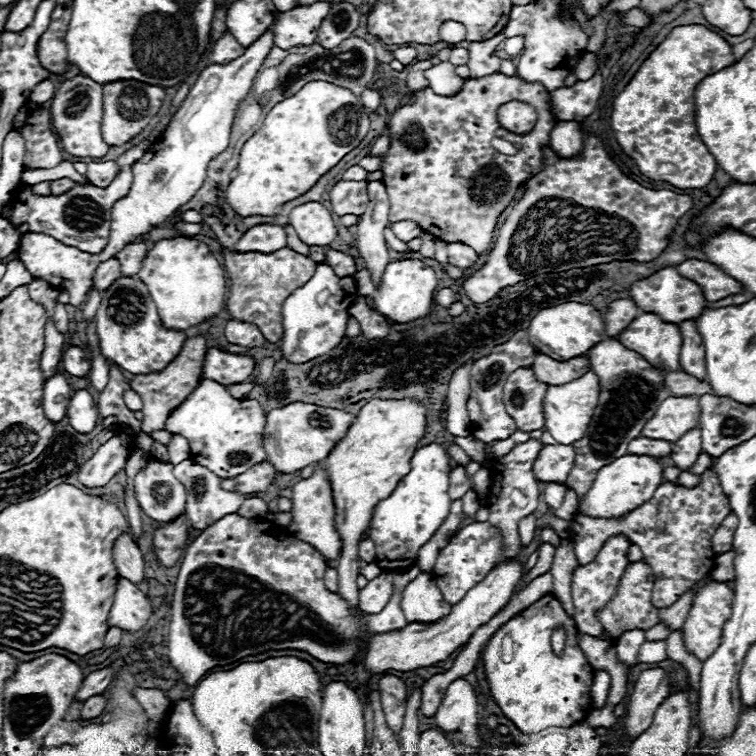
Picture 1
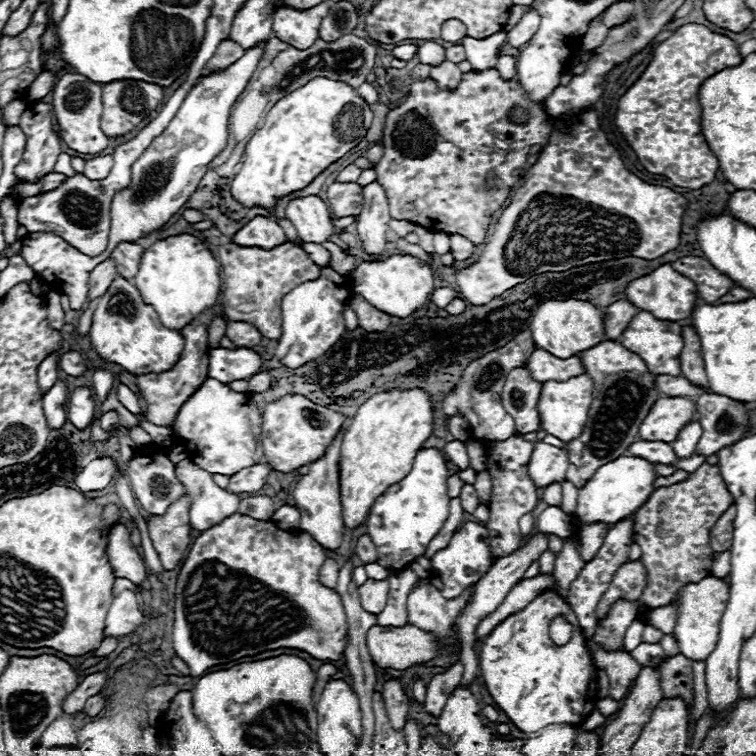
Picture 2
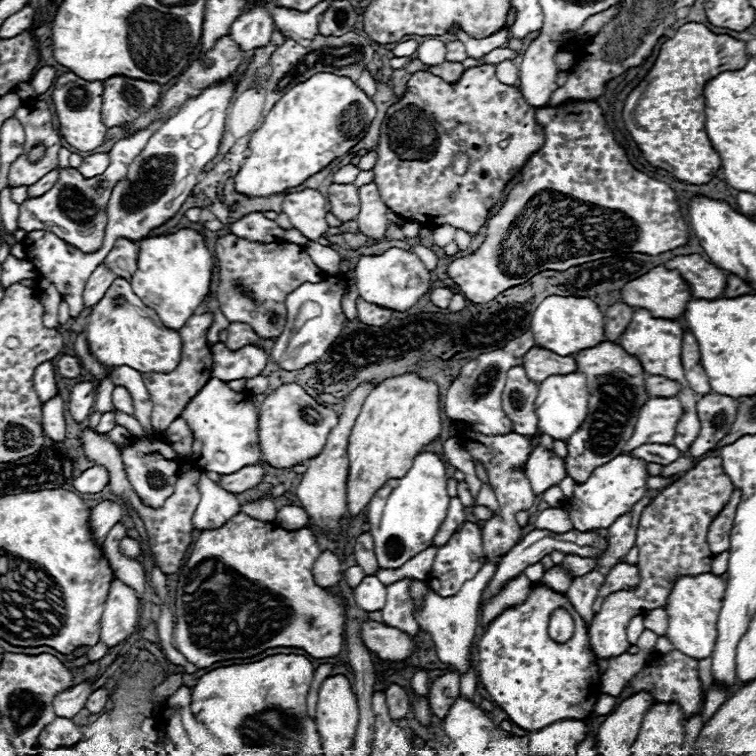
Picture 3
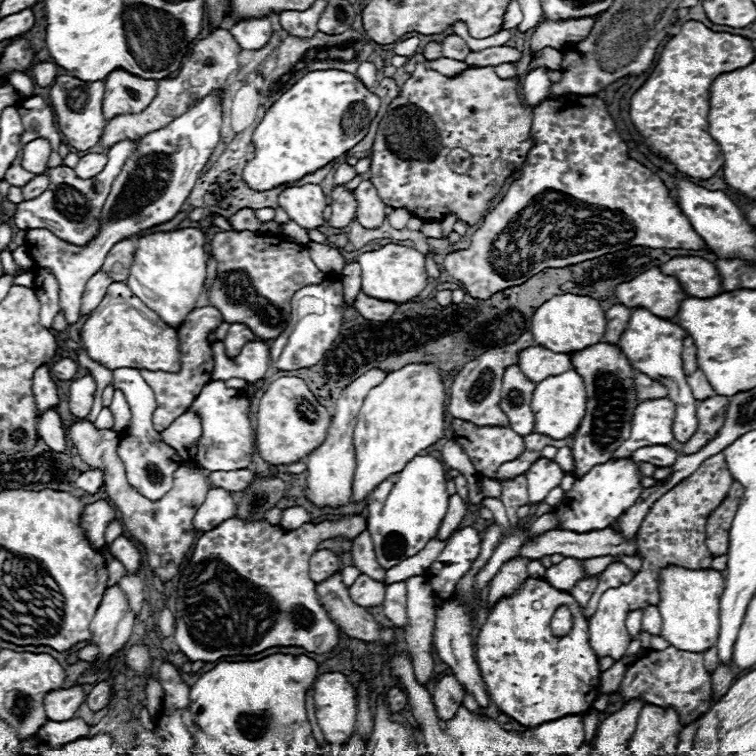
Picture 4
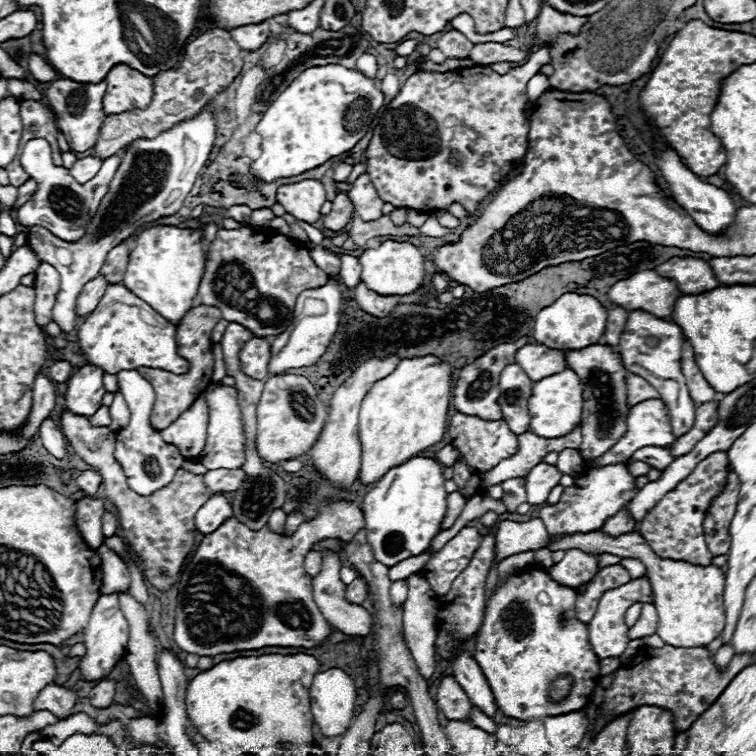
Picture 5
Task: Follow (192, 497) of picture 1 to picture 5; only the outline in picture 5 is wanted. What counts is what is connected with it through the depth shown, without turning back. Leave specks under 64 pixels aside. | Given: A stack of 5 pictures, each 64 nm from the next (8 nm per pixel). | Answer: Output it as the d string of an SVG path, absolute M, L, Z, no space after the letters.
M212 494L210 500L196 512L194 524L202 534L210 534L220 528L228 518L232 518L232 506L224 494Z

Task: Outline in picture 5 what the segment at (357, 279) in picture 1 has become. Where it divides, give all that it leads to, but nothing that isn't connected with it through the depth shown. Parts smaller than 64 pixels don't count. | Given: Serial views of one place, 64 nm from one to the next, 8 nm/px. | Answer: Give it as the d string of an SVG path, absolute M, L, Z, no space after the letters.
M386 240L378 248L368 248L358 258L362 266L360 280L378 294L412 294L422 286L424 280L424 256L412 242L394 242Z

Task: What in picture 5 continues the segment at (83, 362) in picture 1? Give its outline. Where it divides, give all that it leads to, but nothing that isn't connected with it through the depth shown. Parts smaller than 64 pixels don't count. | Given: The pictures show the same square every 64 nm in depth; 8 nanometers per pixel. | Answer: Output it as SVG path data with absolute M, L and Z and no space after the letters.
M60 360L60 362L54 362L50 368L48 368L48 376L52 382L66 382L70 378L70 372L72 372L72 364L66 362L66 360Z

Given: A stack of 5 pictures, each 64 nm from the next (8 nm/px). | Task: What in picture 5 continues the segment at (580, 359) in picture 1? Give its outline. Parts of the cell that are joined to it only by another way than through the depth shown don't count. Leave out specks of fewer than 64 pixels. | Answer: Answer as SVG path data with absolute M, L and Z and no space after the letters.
M524 344L516 352L516 364L530 376L530 380L542 380L546 376L558 374L566 368L564 350L554 350L544 344Z

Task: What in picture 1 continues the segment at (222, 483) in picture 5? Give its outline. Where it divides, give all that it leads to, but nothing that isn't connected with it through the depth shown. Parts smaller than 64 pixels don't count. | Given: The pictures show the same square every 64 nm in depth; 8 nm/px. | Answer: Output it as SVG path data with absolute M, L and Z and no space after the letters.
M262 462L262 464L256 464L254 468L248 468L246 472L242 472L242 476L236 476L236 486L234 490L236 492L242 492L242 494L254 494L254 492L264 492L272 480L276 476L276 470L272 464L268 462Z

